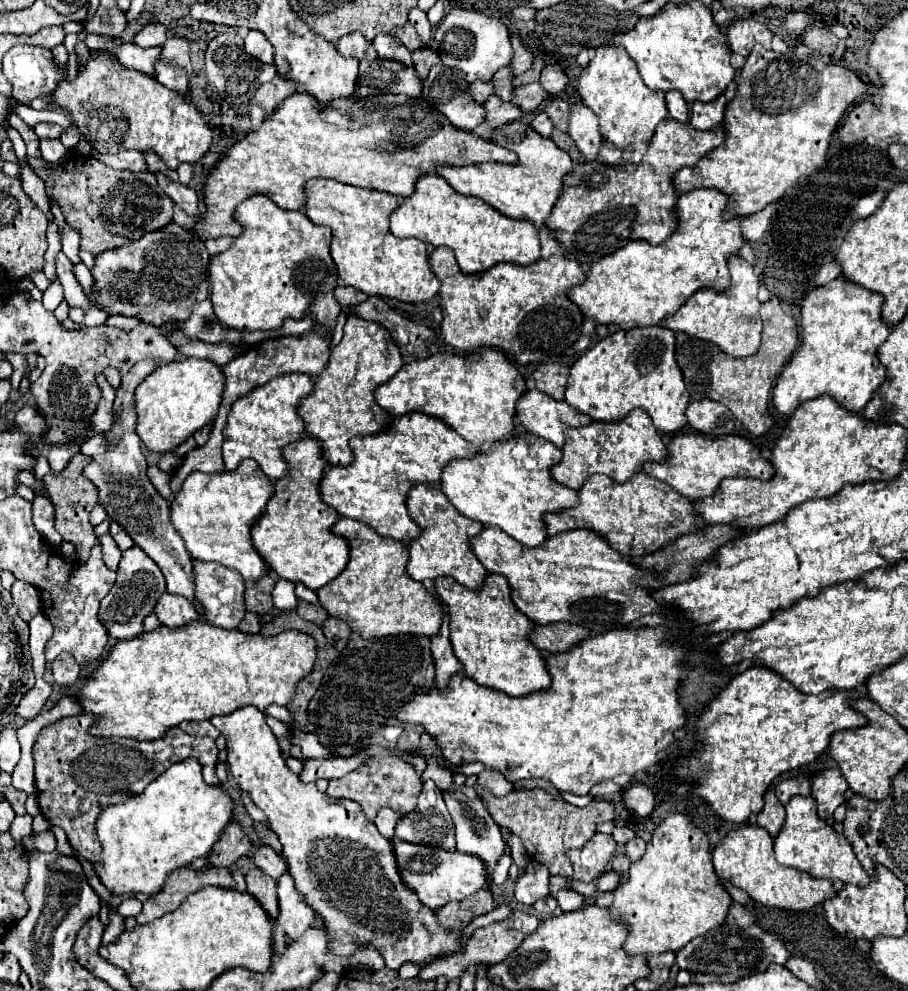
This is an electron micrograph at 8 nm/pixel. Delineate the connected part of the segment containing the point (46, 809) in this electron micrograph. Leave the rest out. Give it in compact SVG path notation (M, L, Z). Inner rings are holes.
M79 714L61 718L51 726L41 728L35 746L35 788L41 814L55 826L61 826L71 848L87 860L99 860L99 840L95 840L95 816L109 804L121 804L131 798L133 782L155 780L171 762L197 758L203 764L217 762L217 746L211 738L191 740L177 726L167 730L161 740L137 742L127 738L95 738L87 732L93 716Z

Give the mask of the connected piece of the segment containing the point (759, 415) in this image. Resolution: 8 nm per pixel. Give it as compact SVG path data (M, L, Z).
M777 298L761 304L759 314L763 320L761 346L755 354L747 358L727 356L711 342L689 338L683 332L675 332L675 360L683 372L683 380L691 398L711 398L725 404L733 412L733 416L755 436L761 436L773 426L773 418L767 412L771 390L775 380L779 378L779 372L795 352L799 342L795 320L781 310Z

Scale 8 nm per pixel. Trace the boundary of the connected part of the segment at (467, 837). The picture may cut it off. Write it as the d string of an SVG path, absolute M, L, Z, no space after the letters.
M465 784L453 792L445 792L443 794L445 798L445 804L447 804L447 810L451 814L451 820L455 824L455 836L457 836L457 852L463 852L463 854L471 854L471 856L479 856L487 868L487 878L489 878L489 884L487 884L487 890L491 890L491 876L493 876L493 868L495 864L499 862L499 858L503 856L505 852L505 842L503 842L503 836L501 836L501 830L499 826L493 822L491 814L485 810L481 798L477 796L477 792L473 788L467 788Z

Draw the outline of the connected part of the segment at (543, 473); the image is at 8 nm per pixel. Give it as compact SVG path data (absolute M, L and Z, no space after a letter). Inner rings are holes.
M521 432L491 444L473 458L451 460L441 474L441 492L463 516L477 520L483 526L501 528L523 546L539 546L547 538L541 516L573 508L579 502L575 490L561 486L551 478L549 470L555 462L559 464L559 460L561 450L551 442Z

